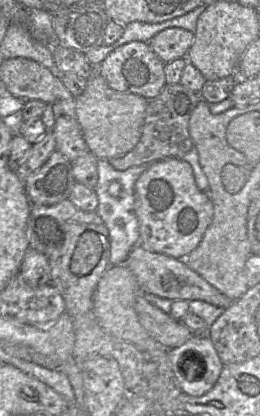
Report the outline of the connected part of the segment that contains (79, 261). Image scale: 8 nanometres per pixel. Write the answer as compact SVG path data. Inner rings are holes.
M83 233L71 257L70 271L78 277L90 273L98 264L102 251L103 247L96 233Z

